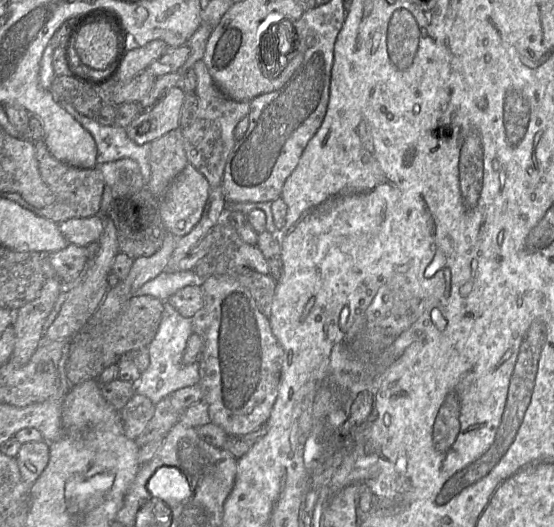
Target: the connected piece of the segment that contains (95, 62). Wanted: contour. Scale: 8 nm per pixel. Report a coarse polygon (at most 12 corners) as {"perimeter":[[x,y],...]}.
{"perimeter":[[105,23],[84,26],[74,41],[81,61],[106,68],[120,54]]}

